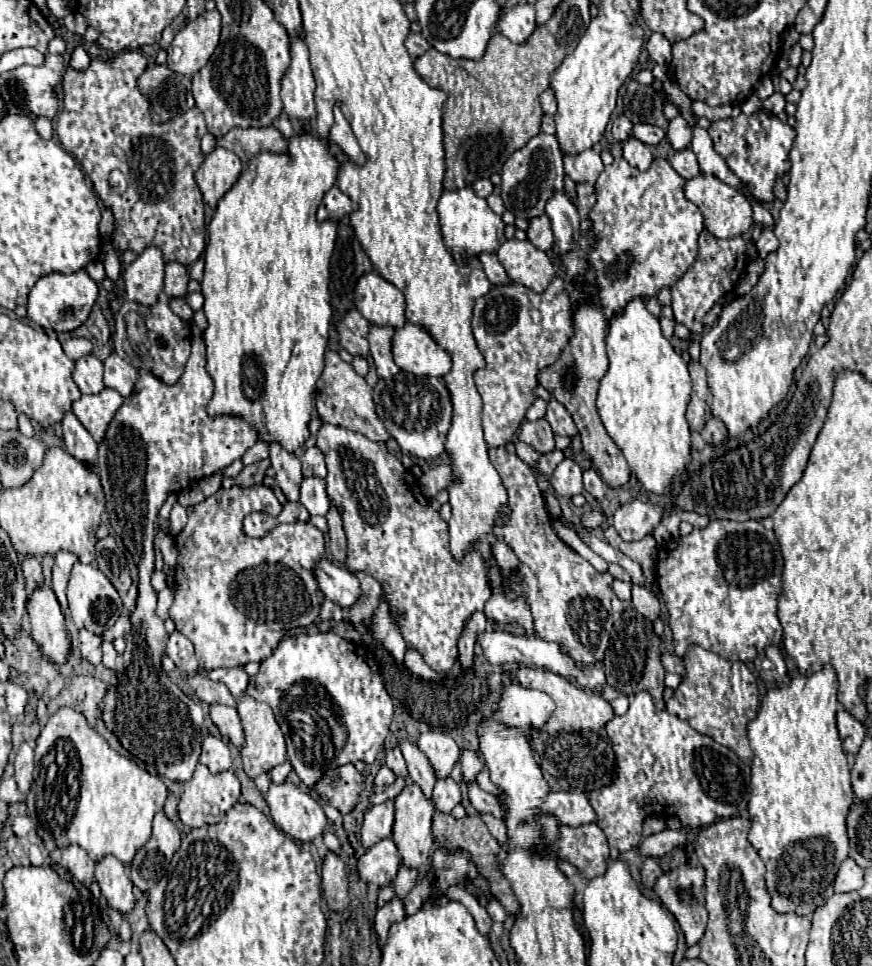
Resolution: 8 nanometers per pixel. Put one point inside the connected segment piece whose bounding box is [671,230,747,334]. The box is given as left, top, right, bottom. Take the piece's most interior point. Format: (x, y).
(719, 264)

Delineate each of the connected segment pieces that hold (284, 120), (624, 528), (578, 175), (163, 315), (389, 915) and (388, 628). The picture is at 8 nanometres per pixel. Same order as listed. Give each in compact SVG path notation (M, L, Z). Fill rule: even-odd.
M281 114L273 126L275 126L275 128L281 132L281 134L285 134L287 138L293 138L293 136L297 136L297 132L295 132L293 124L289 122L289 118L287 118L285 114Z
M633 500L613 514L613 526L623 542L641 540L651 534L653 528L661 522L665 506L661 504L645 504L641 500Z
M585 150L577 158L565 158L565 174L575 184L595 184L597 174L601 174L603 162L597 150Z
M161 298L153 306L141 306L137 302L125 300L125 304L115 314L115 334L113 334L115 352L121 358L125 358L129 364L133 364L137 370L151 372L167 386L173 386L185 370L185 362L191 352L191 338L189 336L191 336L189 326L177 314L173 314L167 298L165 300ZM139 352L143 352L147 356L143 362L135 360L135 356Z
M393 898L389 904L385 904L383 908L377 910L375 930L377 930L377 936L379 936L379 946L385 944L391 924L399 922L401 918L405 918L405 910L403 910L403 900L399 900L399 898Z
M382 592L379 608L377 608L377 614L373 616L373 636L383 642L383 646L393 654L393 658L403 664L403 656L405 656L405 640L401 638L397 626L391 622L389 618L389 608L387 608L387 602L385 602L385 593Z

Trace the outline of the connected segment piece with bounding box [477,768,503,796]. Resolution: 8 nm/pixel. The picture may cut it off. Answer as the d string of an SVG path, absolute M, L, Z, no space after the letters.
M487 768L477 776L477 782L479 782L481 790L485 790L485 792L491 792L491 794L497 794L497 796L501 796L501 794L503 794L503 790L501 790L497 784L493 784L493 782L491 782Z

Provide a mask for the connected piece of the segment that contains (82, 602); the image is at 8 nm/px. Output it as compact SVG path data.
M77 562L73 566L73 570L71 570L69 588L67 588L67 600L69 600L71 618L77 624L77 628L85 628L85 630L95 632L95 634L101 634L107 628L111 628L115 624L115 620L119 618L121 608L123 608L117 590L105 578L105 574L101 574L97 570L97 566L93 566L93 564L81 564L81 562Z

